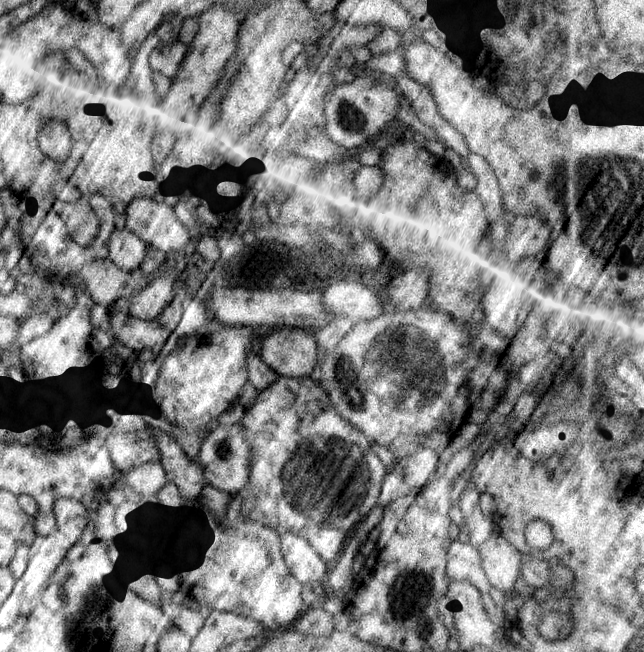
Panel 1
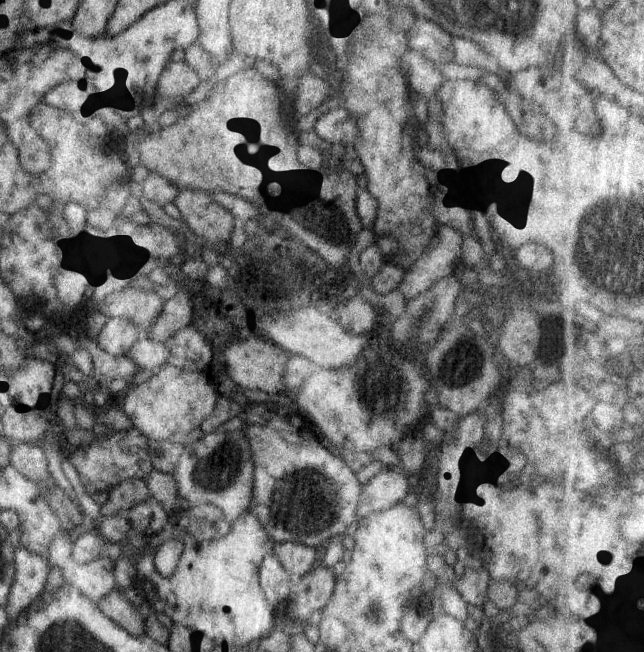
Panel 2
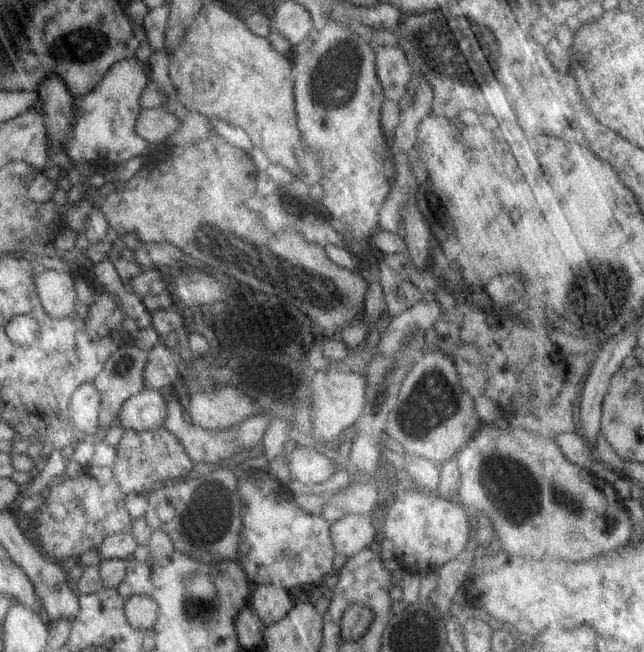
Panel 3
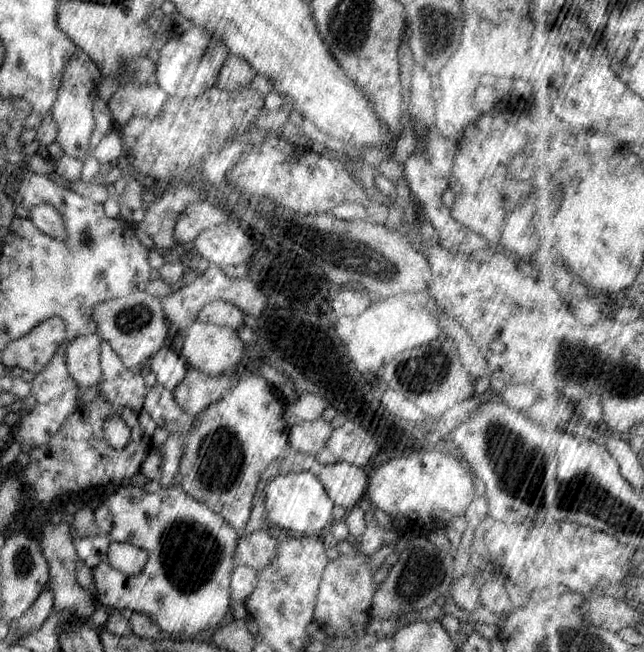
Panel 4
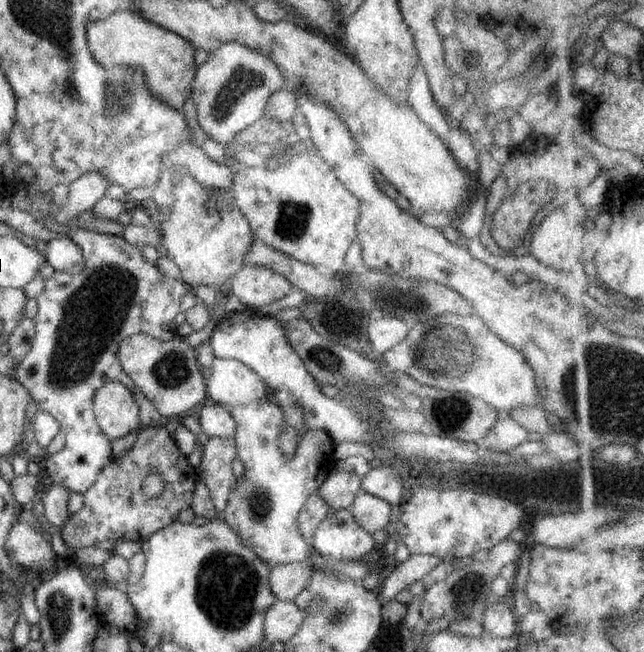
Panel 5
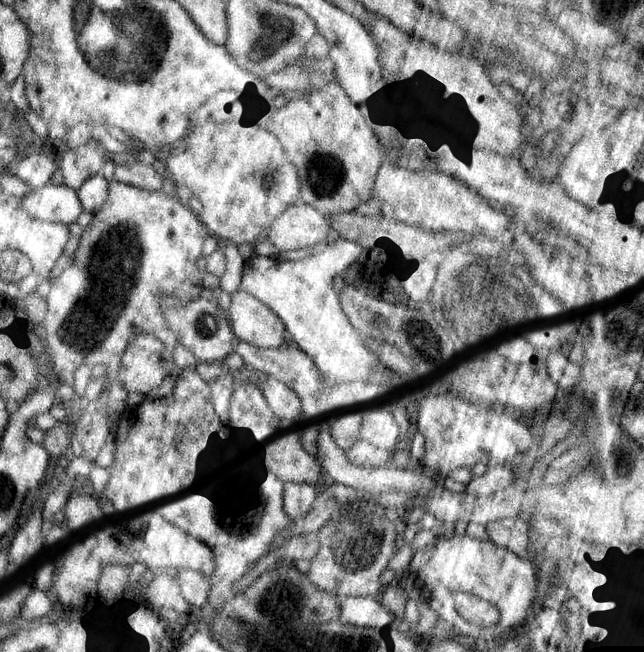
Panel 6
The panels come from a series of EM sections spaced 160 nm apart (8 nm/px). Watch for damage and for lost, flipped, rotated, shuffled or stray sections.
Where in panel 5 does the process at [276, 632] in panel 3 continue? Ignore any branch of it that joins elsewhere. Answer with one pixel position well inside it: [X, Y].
[330, 642]

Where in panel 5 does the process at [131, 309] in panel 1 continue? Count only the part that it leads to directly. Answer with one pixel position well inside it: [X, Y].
[116, 410]

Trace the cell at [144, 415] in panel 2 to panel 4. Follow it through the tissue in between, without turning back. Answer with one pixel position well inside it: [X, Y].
[158, 405]

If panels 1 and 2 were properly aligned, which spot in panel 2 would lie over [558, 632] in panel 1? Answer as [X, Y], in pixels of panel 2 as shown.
[537, 651]

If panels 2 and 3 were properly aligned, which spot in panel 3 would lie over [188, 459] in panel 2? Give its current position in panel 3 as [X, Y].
[167, 512]

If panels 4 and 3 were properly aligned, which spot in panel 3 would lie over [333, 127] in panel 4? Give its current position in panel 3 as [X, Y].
[322, 176]

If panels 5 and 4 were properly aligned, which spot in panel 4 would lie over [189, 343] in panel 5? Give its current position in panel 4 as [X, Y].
[157, 303]

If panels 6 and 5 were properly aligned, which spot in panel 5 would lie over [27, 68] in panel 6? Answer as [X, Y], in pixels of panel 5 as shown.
[4, 125]

